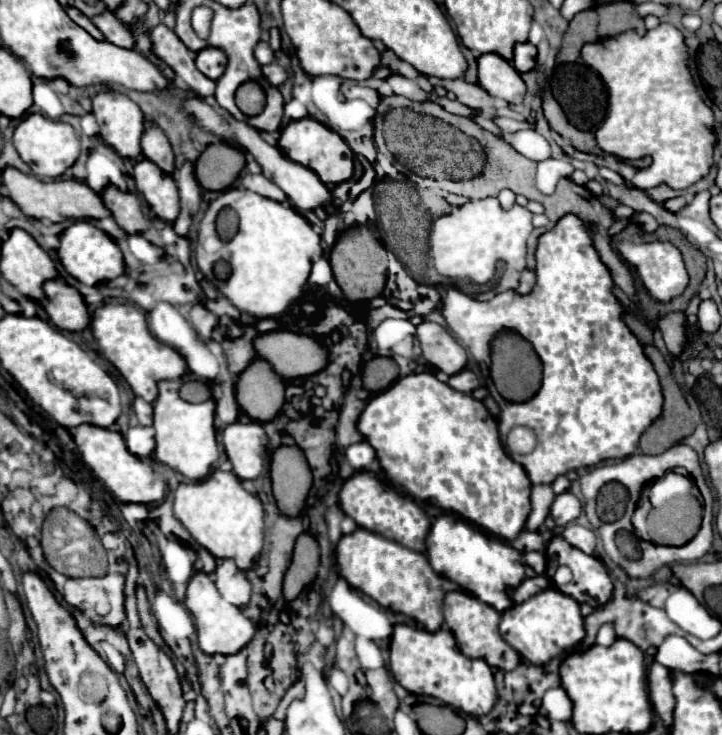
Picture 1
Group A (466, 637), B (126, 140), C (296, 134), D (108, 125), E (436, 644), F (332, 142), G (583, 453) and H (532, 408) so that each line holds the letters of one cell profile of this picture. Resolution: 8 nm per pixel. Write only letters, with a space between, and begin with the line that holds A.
A
B D
C F
E
G H

